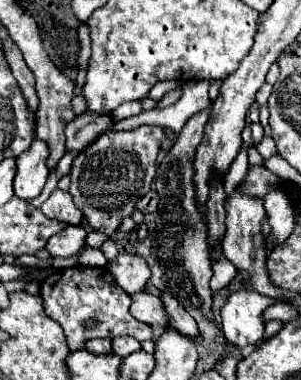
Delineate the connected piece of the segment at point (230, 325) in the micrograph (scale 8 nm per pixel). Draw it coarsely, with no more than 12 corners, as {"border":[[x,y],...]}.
{"border":[[236,290],[222,306],[228,342],[244,348],[264,334],[274,298]]}

